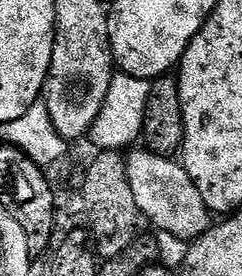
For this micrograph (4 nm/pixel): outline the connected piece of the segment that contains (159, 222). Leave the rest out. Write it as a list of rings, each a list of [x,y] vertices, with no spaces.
[[[146,149],[132,150],[126,161],[133,201],[137,201],[140,216],[146,222],[148,219],[156,232],[173,233],[173,237],[194,241],[212,226],[212,212],[208,211],[205,201],[201,201],[201,193],[197,193],[197,185],[193,185],[182,162],[166,155],[155,155]]]

